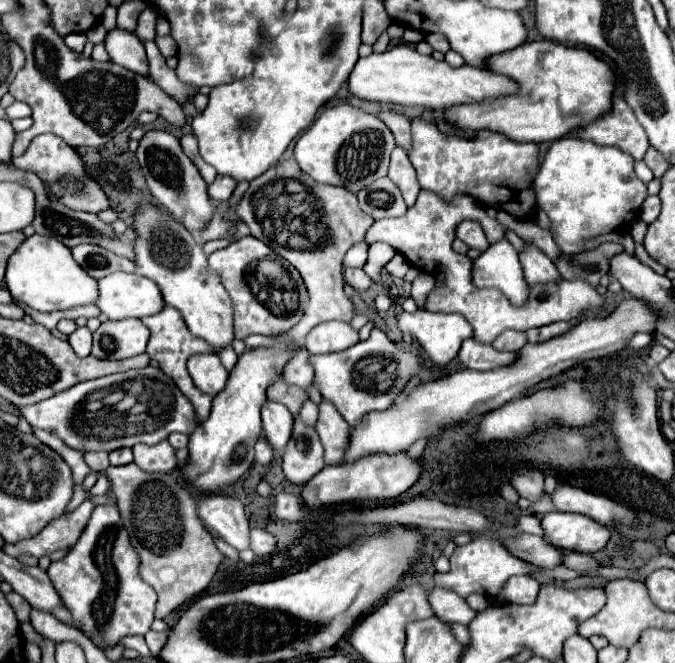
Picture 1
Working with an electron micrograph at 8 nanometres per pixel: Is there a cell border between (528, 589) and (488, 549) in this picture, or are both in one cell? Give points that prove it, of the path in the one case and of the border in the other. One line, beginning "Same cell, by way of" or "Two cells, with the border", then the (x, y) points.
Two cells, with the border (499, 597), (500, 592), (504, 589), (506, 582), (508, 582), (508, 580), (511, 577), (523, 575), (537, 576)

